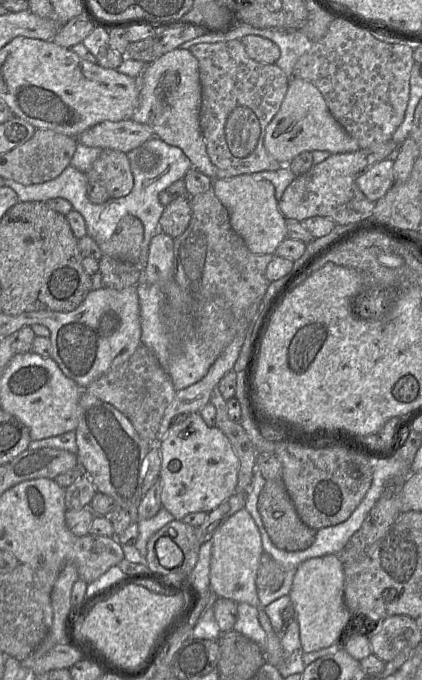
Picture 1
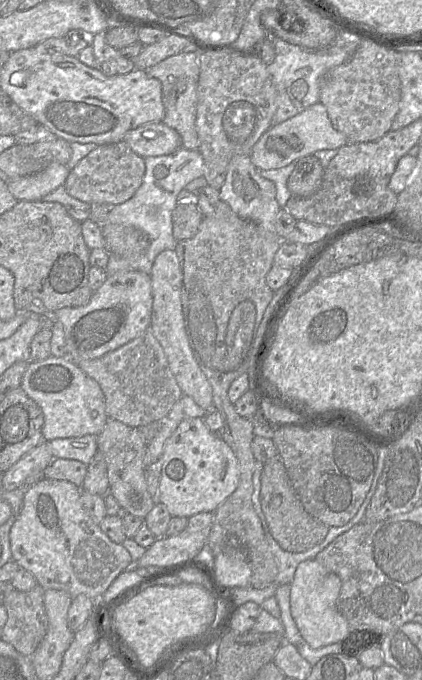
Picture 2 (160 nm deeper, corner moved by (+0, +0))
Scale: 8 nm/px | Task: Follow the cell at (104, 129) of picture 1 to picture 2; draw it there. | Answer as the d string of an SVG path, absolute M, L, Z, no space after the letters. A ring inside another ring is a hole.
M150 122L132 129L123 141L143 158L172 154L182 147L179 133L163 122Z

